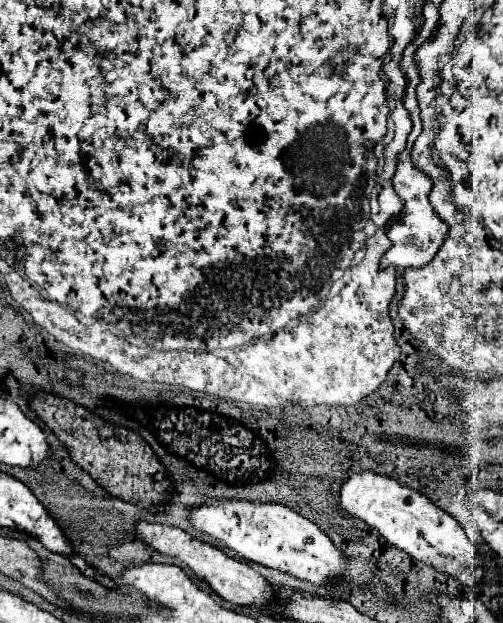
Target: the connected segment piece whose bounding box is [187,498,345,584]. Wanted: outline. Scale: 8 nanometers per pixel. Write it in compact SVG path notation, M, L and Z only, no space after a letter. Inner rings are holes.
M209 498L207 502L203 502L201 506L189 506L187 508L187 520L191 524L193 530L211 536L219 542L223 542L227 548L231 548L233 552L237 552L241 558L245 560L253 560L283 572L289 572L301 580L309 580L313 584L325 584L327 580L335 580L345 576L345 562L343 562L343 554L333 546L331 538L311 520L303 518L301 514L297 514L295 510L277 504L277 502L251 502L251 500L217 500L217 498Z

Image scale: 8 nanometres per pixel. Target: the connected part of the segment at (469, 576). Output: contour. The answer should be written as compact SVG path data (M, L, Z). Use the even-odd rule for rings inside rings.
M371 470L353 472L341 486L339 492L341 506L351 516L363 520L365 524L379 530L379 534L393 546L405 550L411 558L431 564L435 570L445 572L463 584L481 582L483 570L479 560L479 550L471 544L463 528L449 514L439 510L427 496L421 492L401 486L397 480L375 474ZM477 570L477 574L473 574Z

